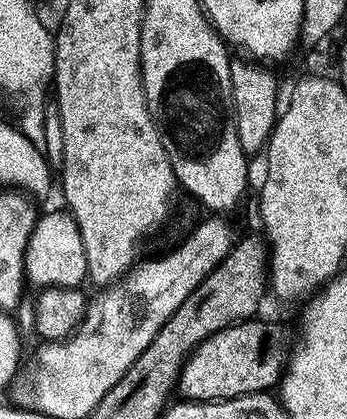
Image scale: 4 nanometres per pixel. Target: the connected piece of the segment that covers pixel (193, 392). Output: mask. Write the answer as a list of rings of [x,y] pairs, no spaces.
[[[244,319],[200,342],[185,358],[177,378],[177,393],[187,401],[212,402],[273,389],[283,377],[294,334],[286,324],[257,320]]]

